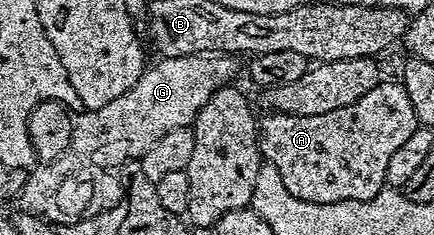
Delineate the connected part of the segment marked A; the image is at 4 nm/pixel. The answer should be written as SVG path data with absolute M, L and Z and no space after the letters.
M382 81L371 93L363 93L355 105L331 109L331 113L318 115L288 115L265 113L259 119L259 142L264 162L273 163L287 185L287 193L312 203L338 203L339 201L371 201L380 191L386 190L387 161L399 150L399 145L411 137L418 127L411 97L399 81Z

